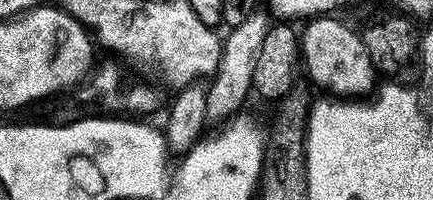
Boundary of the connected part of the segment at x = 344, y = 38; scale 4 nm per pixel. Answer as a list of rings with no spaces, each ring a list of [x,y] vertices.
[[[313,17],[302,26],[305,28],[300,28],[299,55],[303,63],[305,59],[305,71],[315,86],[325,90],[322,92],[326,96],[352,100],[368,96],[378,82],[379,72],[371,57],[367,57],[360,34],[343,20],[333,18],[337,17]]]

